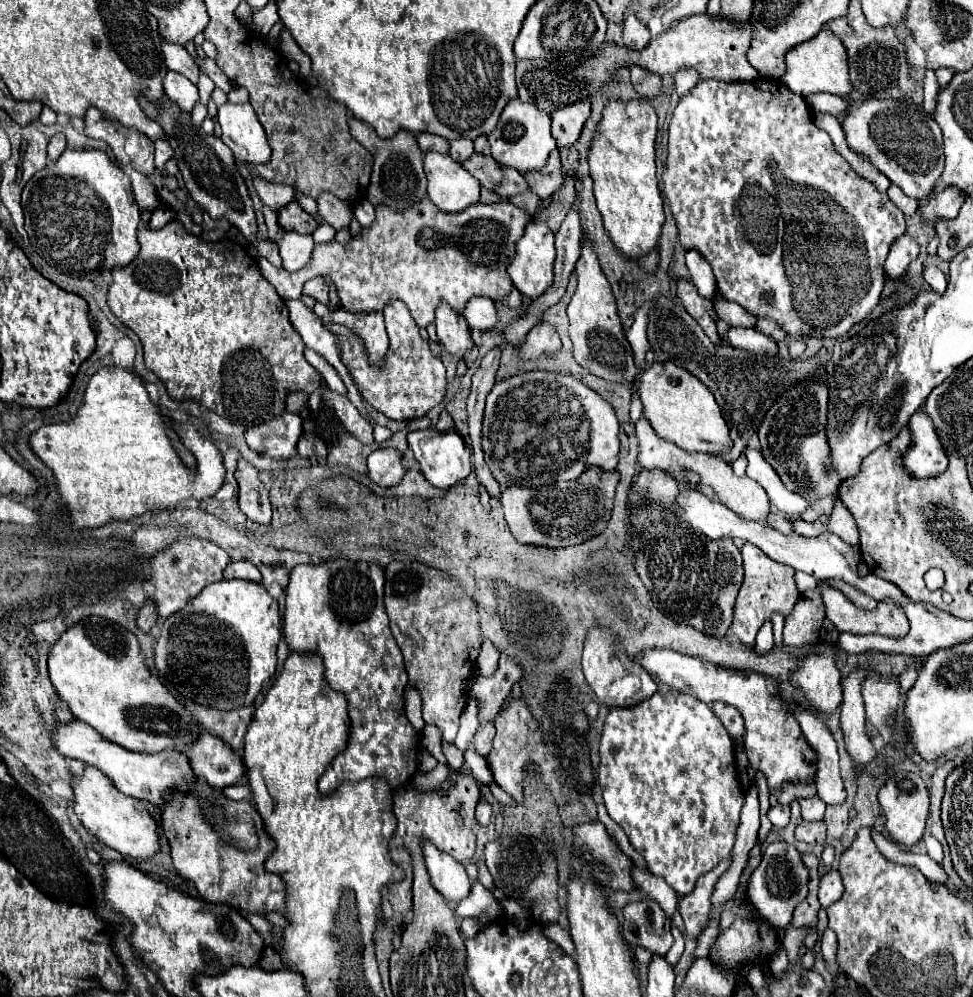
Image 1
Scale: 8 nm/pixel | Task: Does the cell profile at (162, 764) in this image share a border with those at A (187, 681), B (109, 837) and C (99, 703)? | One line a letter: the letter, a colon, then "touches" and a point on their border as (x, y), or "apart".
A: apart
B: touches (113, 783)
C: touches (122, 745)

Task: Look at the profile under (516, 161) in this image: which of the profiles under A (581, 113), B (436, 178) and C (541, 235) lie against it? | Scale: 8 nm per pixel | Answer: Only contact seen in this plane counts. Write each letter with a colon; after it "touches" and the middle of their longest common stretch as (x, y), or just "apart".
A: touches (550, 130)
B: apart
C: apart

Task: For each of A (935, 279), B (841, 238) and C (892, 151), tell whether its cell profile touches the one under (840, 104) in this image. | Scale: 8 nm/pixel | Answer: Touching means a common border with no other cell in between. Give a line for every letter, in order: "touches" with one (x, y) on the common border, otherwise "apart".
A: apart
B: touches (808, 104)
C: touches (846, 112)

